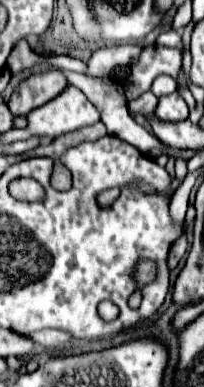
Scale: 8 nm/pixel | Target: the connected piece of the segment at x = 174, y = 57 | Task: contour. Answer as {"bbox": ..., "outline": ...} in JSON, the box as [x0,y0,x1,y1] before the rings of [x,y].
{"bbox":[124,43,182,101],"outline":[[[156,43],[144,47],[140,61],[132,67],[132,75],[124,83],[126,99],[134,101],[142,93],[150,91],[152,81],[162,73],[176,79],[180,65],[182,65],[182,49],[178,47],[170,49],[170,47],[156,45]]]}

